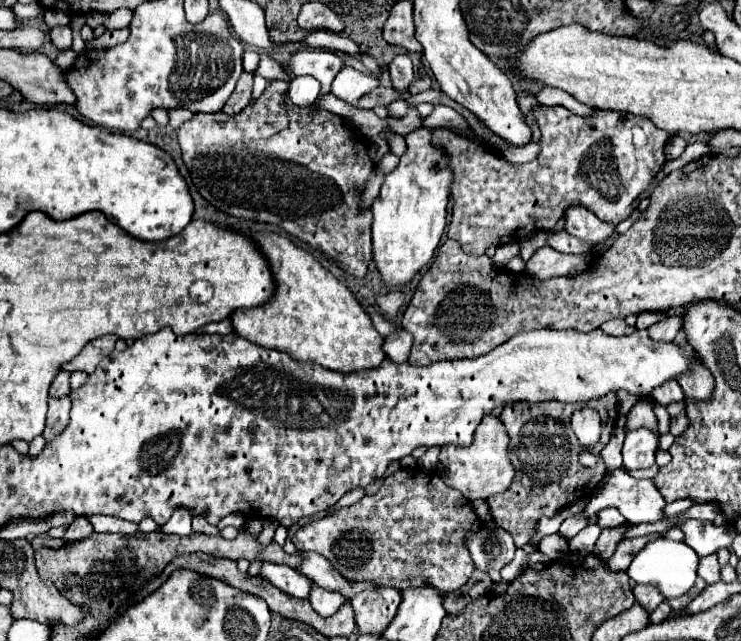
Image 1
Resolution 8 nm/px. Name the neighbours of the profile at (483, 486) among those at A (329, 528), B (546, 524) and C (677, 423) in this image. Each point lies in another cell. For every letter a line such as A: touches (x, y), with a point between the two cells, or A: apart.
A: touches (451, 487)
B: apart
C: apart

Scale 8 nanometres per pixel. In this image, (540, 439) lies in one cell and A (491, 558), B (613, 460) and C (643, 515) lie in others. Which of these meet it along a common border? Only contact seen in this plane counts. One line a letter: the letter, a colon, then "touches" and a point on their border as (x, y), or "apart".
A: touches (509, 534)
B: touches (606, 444)
C: touches (598, 486)

